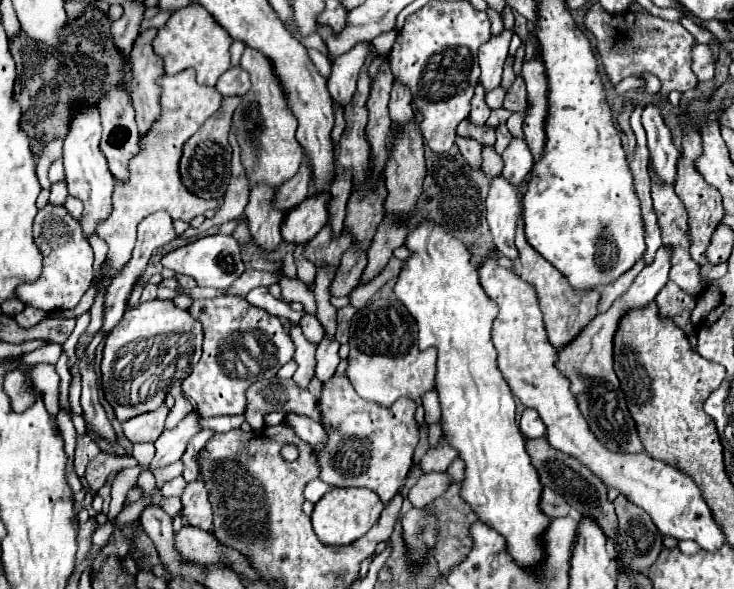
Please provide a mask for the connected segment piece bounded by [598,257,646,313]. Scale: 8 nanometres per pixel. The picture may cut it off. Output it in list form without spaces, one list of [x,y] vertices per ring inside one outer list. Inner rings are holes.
[[[644,257],[642,259],[638,259],[626,273],[622,273],[614,283],[610,283],[610,285],[606,285],[606,287],[602,287],[600,289],[600,305],[598,305],[598,313],[602,313],[602,311],[606,311],[630,285],[632,285],[632,281],[634,281],[634,277],[642,271],[642,267],[644,267],[646,263],[644,263]]]

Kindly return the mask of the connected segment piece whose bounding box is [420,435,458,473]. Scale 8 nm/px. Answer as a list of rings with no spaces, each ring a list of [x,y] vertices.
[[[442,435],[436,447],[430,447],[426,451],[426,455],[420,461],[420,467],[424,473],[432,473],[432,471],[446,471],[446,467],[452,463],[452,459],[458,457],[458,453],[454,453],[454,449],[450,449],[446,437]]]

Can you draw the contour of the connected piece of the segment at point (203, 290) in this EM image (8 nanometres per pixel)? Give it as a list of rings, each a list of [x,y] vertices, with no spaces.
[[[195,287],[193,289],[178,289],[178,295],[182,293],[188,293],[193,299],[212,299],[214,297],[223,296],[223,291],[220,289],[206,288],[206,287]]]

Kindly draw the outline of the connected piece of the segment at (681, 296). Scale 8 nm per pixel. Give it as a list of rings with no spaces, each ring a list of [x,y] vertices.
[[[668,281],[662,291],[656,297],[656,303],[660,307],[662,317],[670,317],[676,325],[688,325],[692,309],[696,307],[696,299],[688,293],[682,293],[678,285]]]

